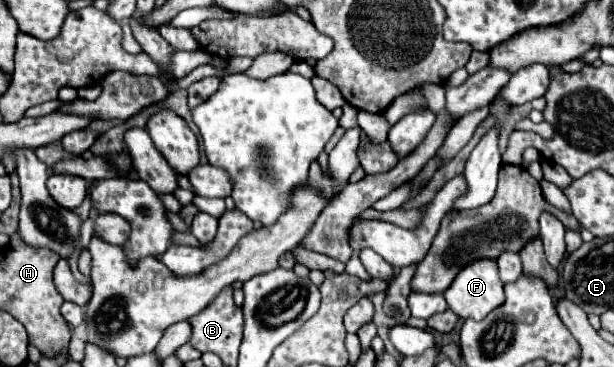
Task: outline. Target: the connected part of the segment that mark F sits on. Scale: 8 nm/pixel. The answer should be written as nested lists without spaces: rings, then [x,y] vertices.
[[[479,258],[461,268],[447,292],[443,294],[447,306],[457,316],[481,320],[485,314],[503,304],[503,282],[497,272],[497,262]]]

